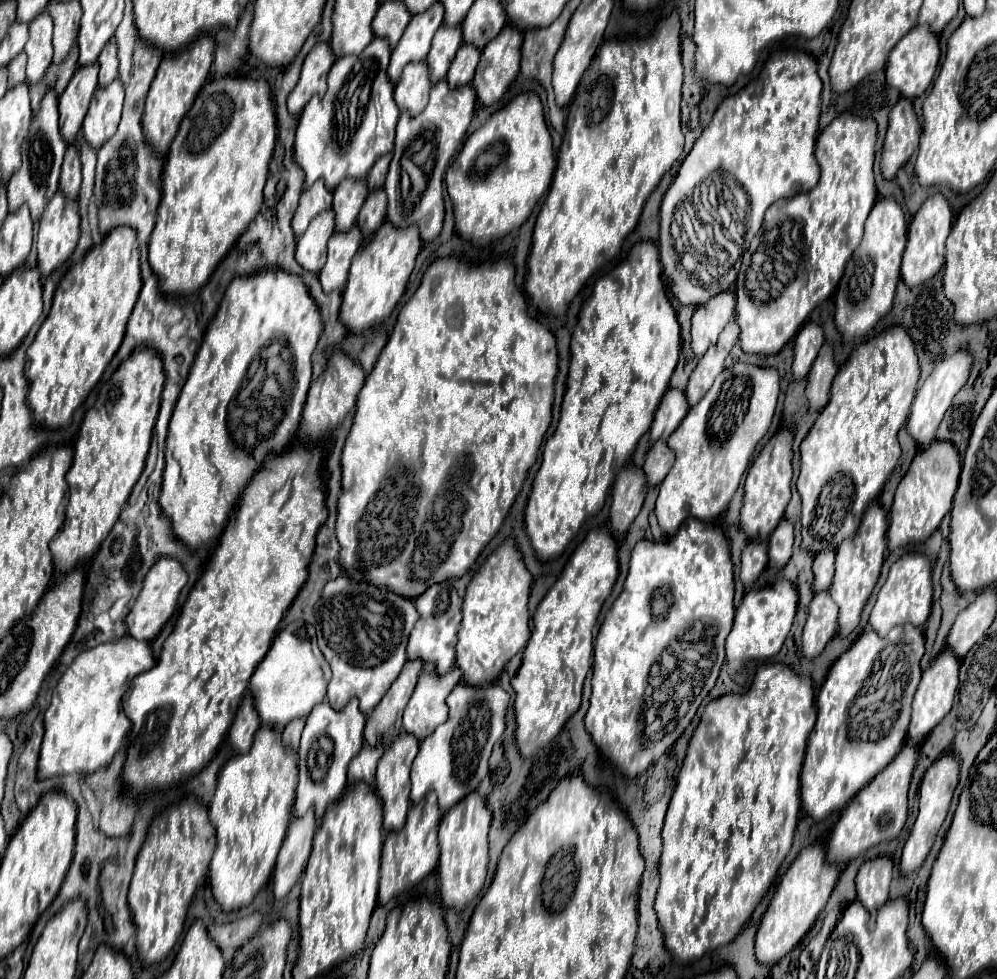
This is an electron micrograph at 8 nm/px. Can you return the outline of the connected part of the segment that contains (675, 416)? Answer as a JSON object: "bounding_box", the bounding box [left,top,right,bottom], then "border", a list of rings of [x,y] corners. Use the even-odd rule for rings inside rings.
{"bounding_box":[651,389,689,443],"border":[[[669,389],[655,413],[655,421],[651,425],[651,443],[655,443],[657,439],[667,439],[683,421],[683,417],[689,411],[689,403],[683,391],[679,389]]]}

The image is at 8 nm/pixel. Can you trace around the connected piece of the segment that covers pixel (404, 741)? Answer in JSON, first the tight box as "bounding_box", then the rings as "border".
{"bounding_box":[375,733,419,831],"border":[[[401,733],[395,743],[385,747],[379,767],[377,767],[377,779],[375,779],[375,793],[383,801],[383,829],[385,831],[397,831],[405,823],[405,815],[409,809],[409,789],[411,789],[411,765],[419,751],[419,741],[411,733]]]}

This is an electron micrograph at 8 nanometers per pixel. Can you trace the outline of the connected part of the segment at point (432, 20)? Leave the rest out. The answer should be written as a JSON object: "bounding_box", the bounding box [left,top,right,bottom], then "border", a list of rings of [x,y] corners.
{"bounding_box":[389,1,443,83],"border":[[[439,1],[429,11],[411,17],[403,33],[403,39],[397,43],[391,55],[391,63],[389,63],[391,83],[397,83],[401,79],[405,65],[419,63],[427,57],[431,49],[431,39],[435,31],[441,27],[441,23],[443,23],[443,5]]]}

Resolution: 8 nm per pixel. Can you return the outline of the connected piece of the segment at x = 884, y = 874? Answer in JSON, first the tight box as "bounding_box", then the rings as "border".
{"bounding_box":[857,857,893,911],"border":[[[877,857],[865,861],[857,873],[857,901],[867,907],[867,911],[877,911],[883,907],[889,895],[889,885],[893,879],[893,861],[887,857]]]}

